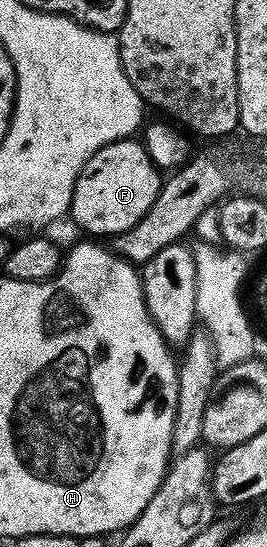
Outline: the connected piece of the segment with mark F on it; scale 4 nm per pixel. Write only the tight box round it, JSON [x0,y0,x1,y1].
[69,139,163,237]

